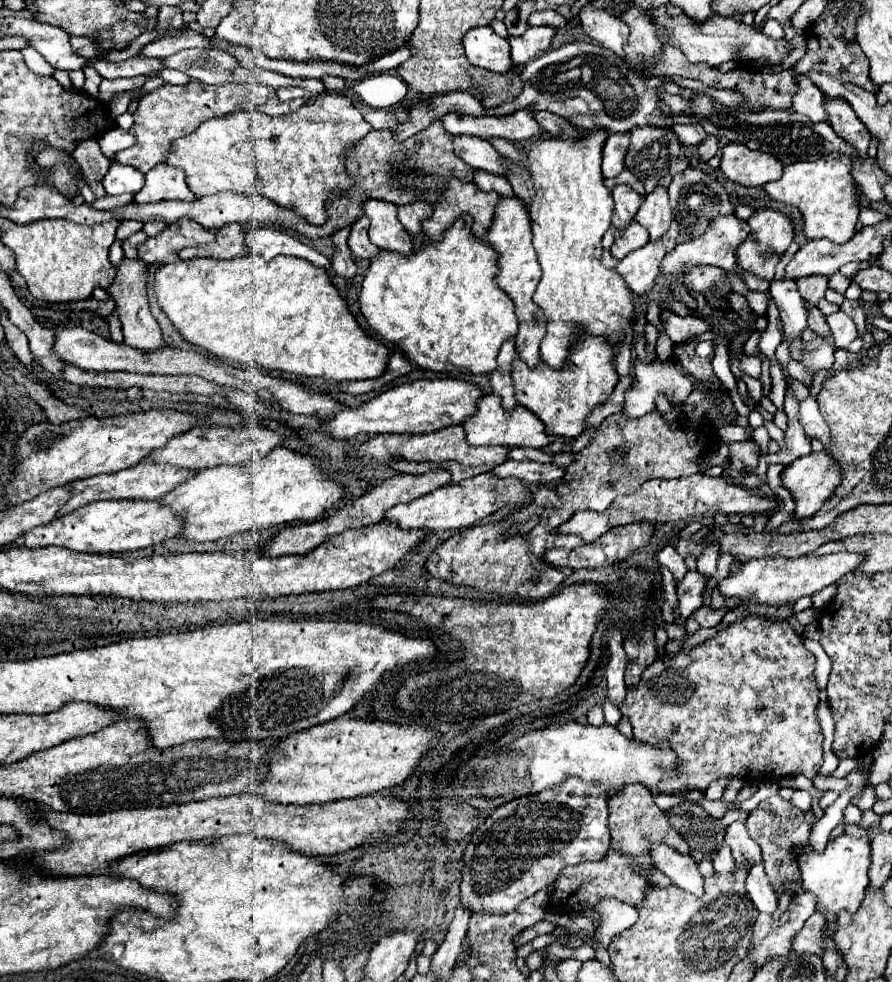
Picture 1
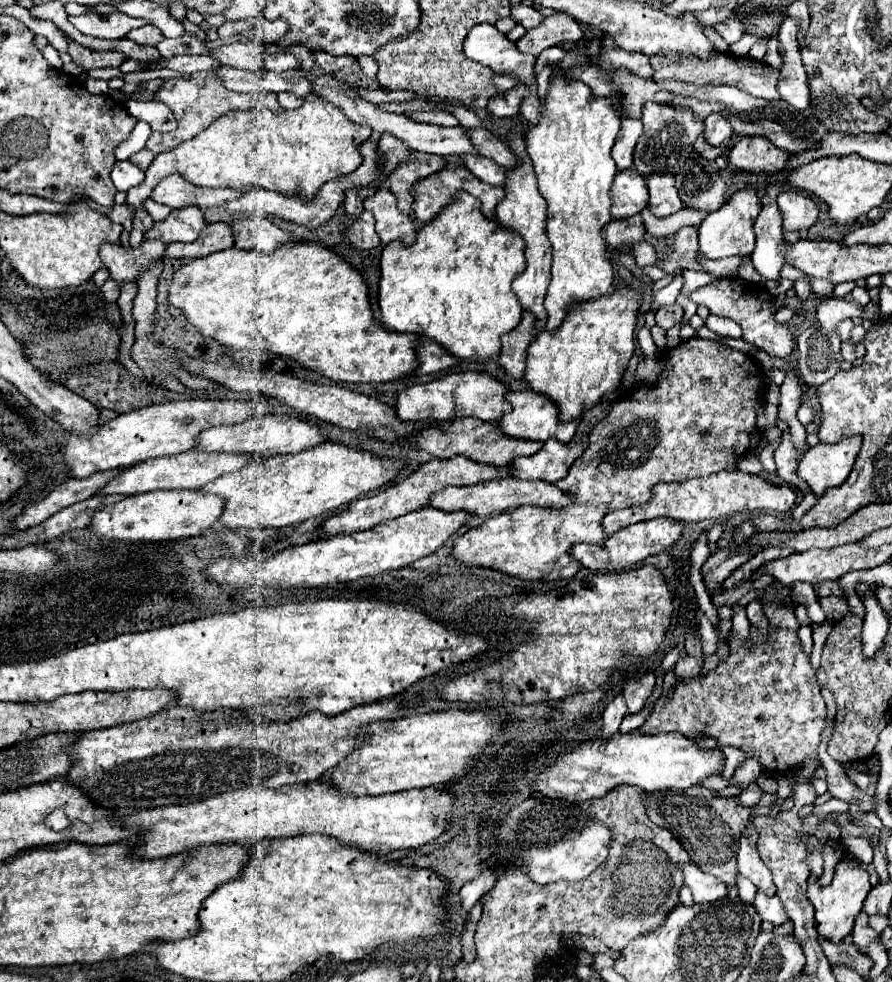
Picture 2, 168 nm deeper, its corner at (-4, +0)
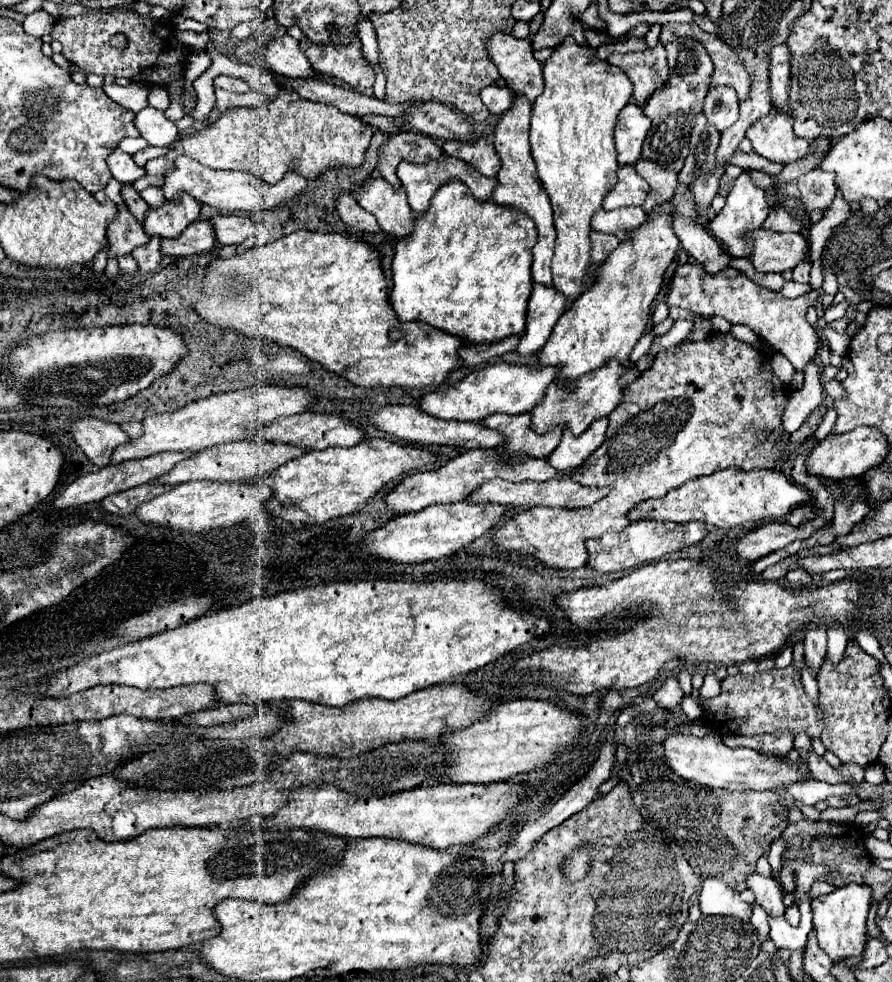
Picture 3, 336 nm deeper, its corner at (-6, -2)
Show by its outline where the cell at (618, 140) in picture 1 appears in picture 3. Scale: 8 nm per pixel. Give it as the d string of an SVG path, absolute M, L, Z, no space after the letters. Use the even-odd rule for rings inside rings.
M628 102L624 110L618 114L618 124L614 132L614 142L618 150L620 164L636 164L640 158L642 142L650 130L650 120L644 116L642 108L634 102Z

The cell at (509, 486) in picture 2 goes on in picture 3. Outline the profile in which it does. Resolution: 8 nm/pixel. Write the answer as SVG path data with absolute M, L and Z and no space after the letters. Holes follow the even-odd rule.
M492 478L484 482L468 500L472 502L496 502L496 504L508 504L508 506L562 506L562 508L578 508L578 506L590 506L604 498L610 492L610 488L588 488L572 478L560 478L560 480L548 480L548 482L508 482L502 478Z

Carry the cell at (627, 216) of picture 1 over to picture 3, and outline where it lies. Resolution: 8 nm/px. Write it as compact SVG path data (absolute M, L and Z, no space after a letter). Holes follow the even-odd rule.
M620 166L616 170L618 182L616 186L604 196L602 208L616 210L622 206L642 206L644 198L648 196L648 182L644 182L634 166Z

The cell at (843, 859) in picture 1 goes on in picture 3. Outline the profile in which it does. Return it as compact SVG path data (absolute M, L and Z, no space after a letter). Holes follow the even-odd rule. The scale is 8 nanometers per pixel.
M848 884L836 888L832 894L820 896L812 900L812 914L814 914L814 930L820 948L834 960L842 962L846 958L860 958L864 946L868 942L866 936L866 920L870 912L870 888L860 884Z

